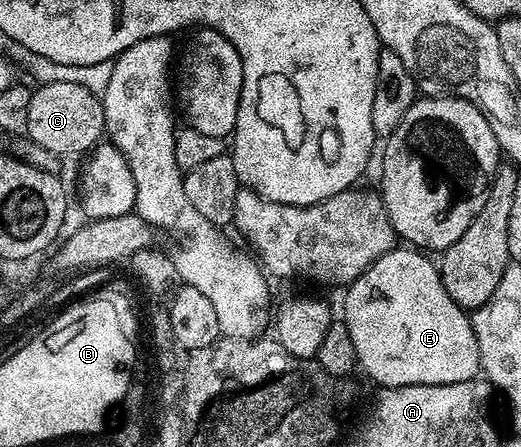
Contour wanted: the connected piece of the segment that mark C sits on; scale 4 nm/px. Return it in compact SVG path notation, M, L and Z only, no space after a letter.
M46 83L37 86L30 97L27 138L57 157L84 157L105 138L104 105L101 96L82 89L82 85Z

